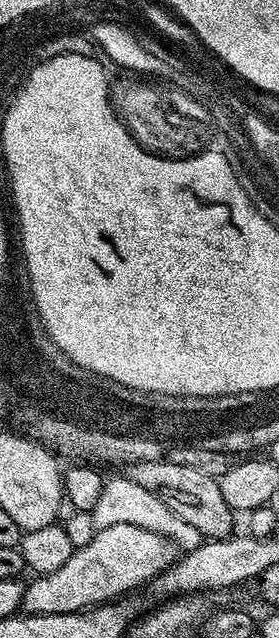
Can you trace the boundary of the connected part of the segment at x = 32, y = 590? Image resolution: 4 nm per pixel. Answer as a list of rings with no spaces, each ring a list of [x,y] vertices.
[[[115,523],[98,529],[95,539],[91,539],[87,547],[74,549],[71,559],[67,559],[59,571],[34,576],[34,581],[26,584],[21,609],[29,615],[79,613],[124,598],[141,584],[142,588],[179,556],[176,543],[157,532],[156,528],[145,529],[135,523]]]

